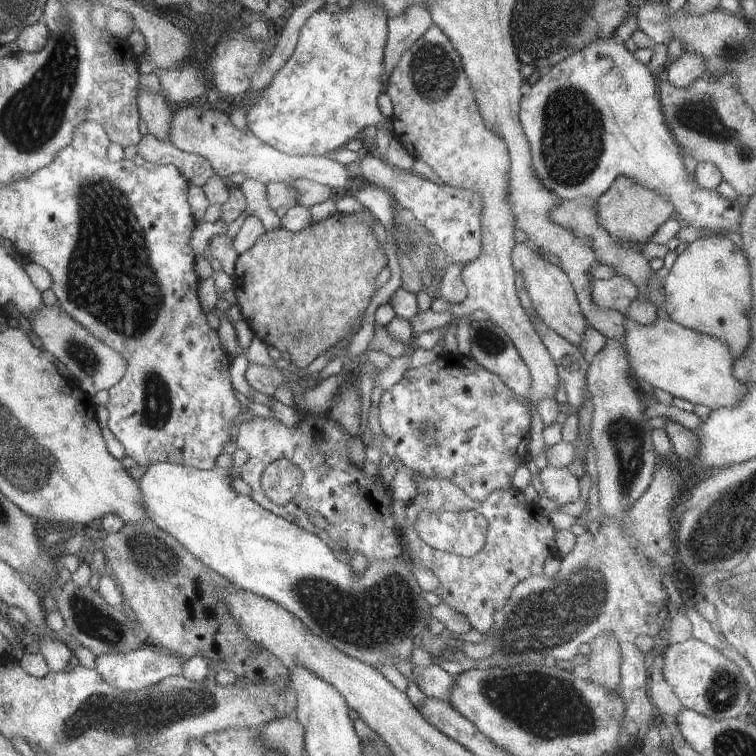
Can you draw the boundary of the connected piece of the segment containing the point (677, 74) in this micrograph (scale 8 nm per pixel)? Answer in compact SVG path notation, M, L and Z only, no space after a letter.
M685 51L676 61L668 64L668 82L676 88L686 88L707 71L706 59L692 51Z

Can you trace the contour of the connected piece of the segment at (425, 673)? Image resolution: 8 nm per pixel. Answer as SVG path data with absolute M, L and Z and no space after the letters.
M436 663L425 667L414 665L411 672L413 672L410 675L414 678L415 684L417 684L423 693L433 699L440 699L447 702L450 691L455 683L455 675L444 671Z

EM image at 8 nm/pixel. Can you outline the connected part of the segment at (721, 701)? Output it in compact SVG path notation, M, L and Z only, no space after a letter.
M696 638L675 645L668 645L663 650L663 675L672 686L674 694L686 709L696 711L712 720L736 719L743 717L742 710L748 702L748 685L742 676L739 665L725 657L721 651Z

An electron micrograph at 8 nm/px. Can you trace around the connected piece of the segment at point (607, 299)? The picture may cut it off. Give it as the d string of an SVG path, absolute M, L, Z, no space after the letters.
M612 274L607 279L594 279L591 282L591 299L601 309L614 309L626 314L627 308L639 297L637 286L626 277Z

